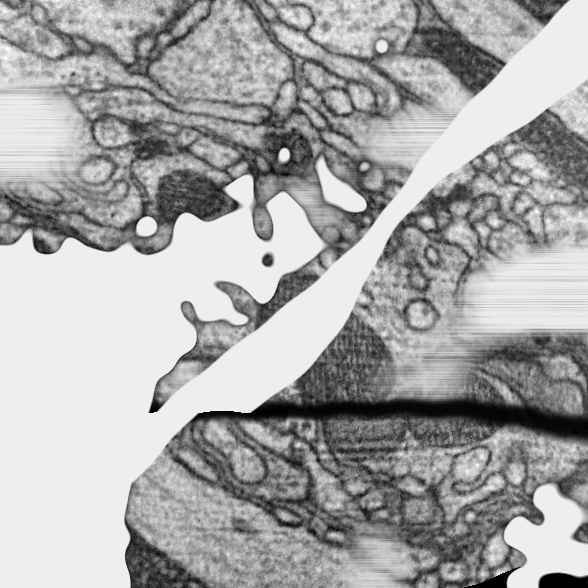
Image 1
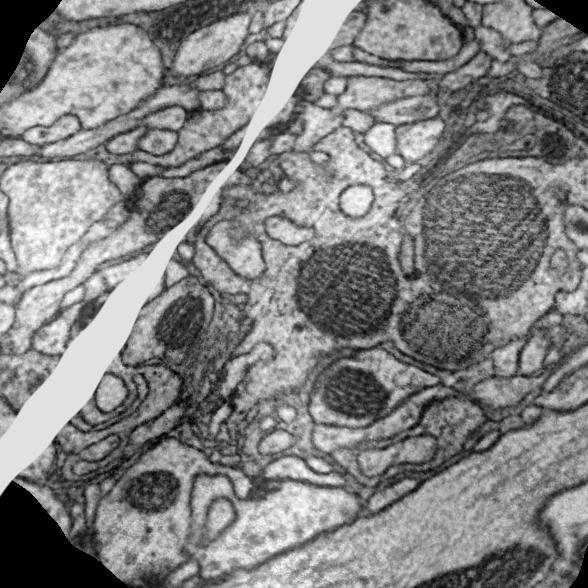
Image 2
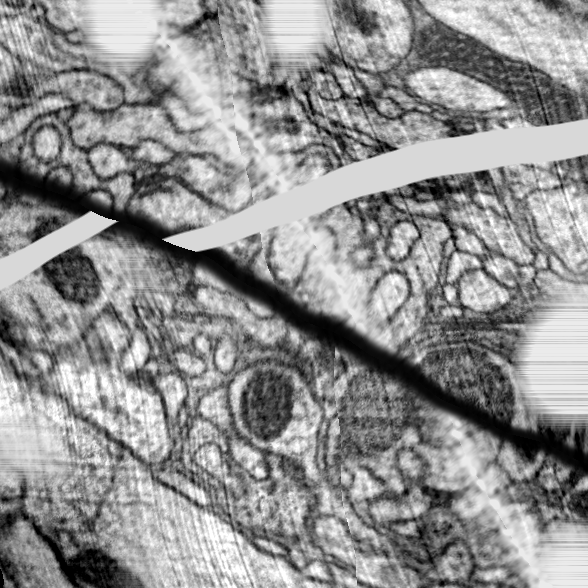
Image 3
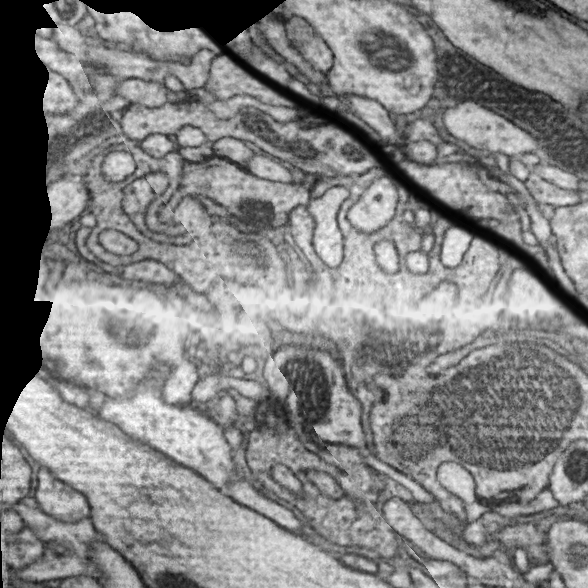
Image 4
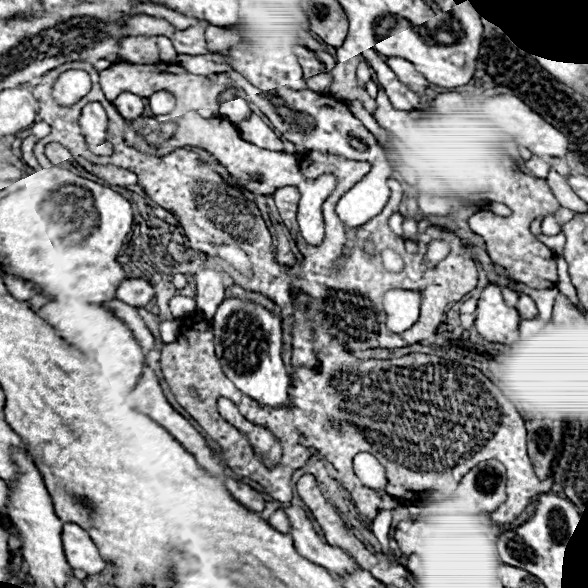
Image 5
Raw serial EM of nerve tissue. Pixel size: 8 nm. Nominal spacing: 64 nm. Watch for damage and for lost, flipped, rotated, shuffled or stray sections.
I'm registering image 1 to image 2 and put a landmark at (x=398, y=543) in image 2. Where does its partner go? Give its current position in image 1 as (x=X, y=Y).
(x=160, y=491)

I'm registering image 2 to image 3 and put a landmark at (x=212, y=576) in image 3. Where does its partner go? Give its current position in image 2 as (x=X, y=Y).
(x=485, y=506)

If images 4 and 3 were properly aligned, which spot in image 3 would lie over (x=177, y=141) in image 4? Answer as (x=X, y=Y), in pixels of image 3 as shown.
(x=128, y=155)

